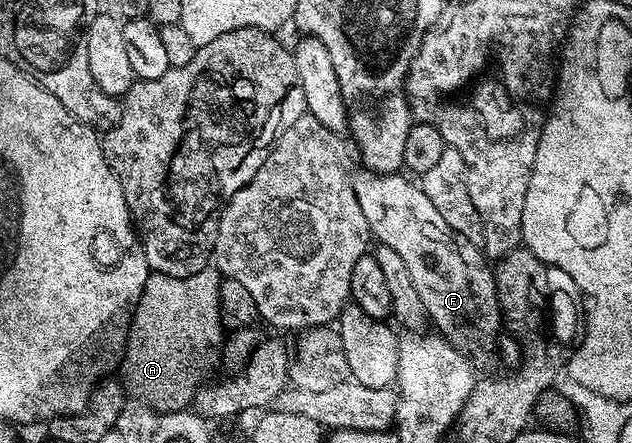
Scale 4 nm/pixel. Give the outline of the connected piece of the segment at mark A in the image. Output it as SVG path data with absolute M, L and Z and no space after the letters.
M209 268L189 278L175 278L165 274L149 273L146 288L132 315L132 329L128 331L128 349L122 359L123 381L137 399L150 406L184 406L193 401L202 383L209 377L208 369L217 365L222 354L222 333L220 334L220 284L219 270Z

